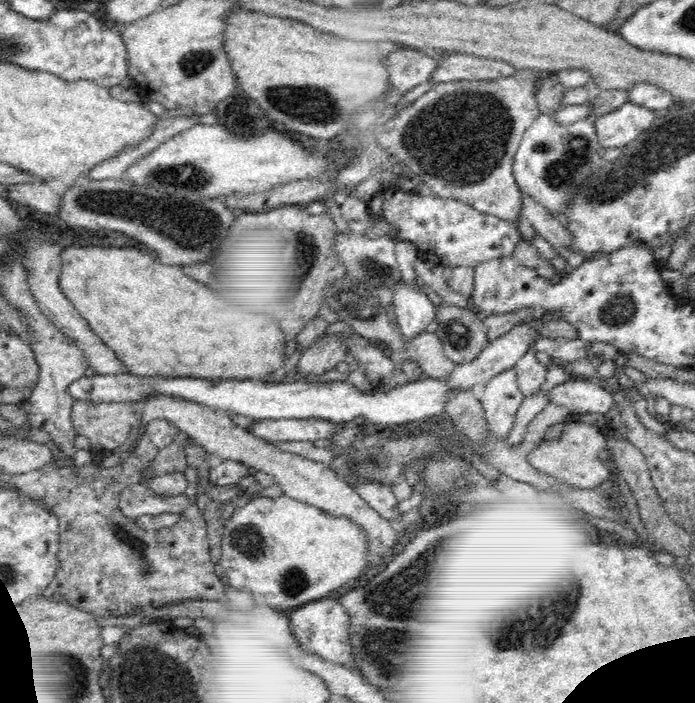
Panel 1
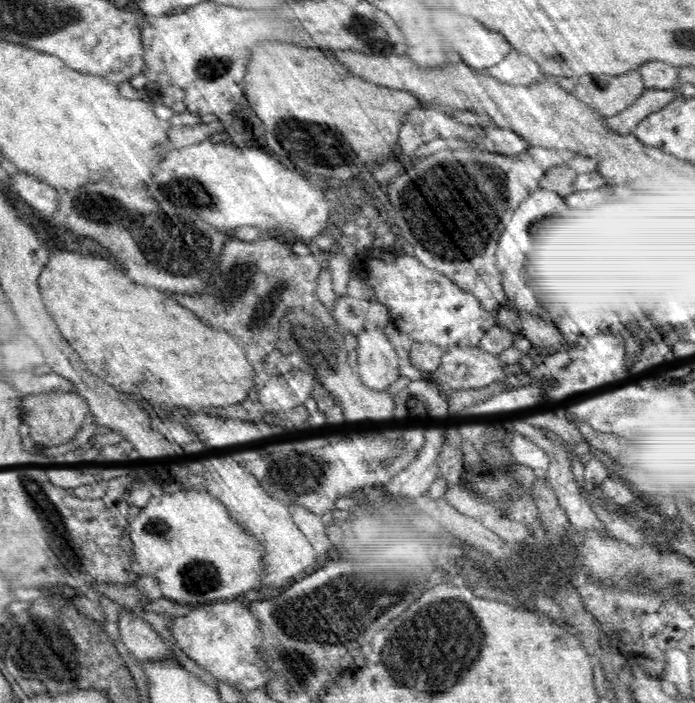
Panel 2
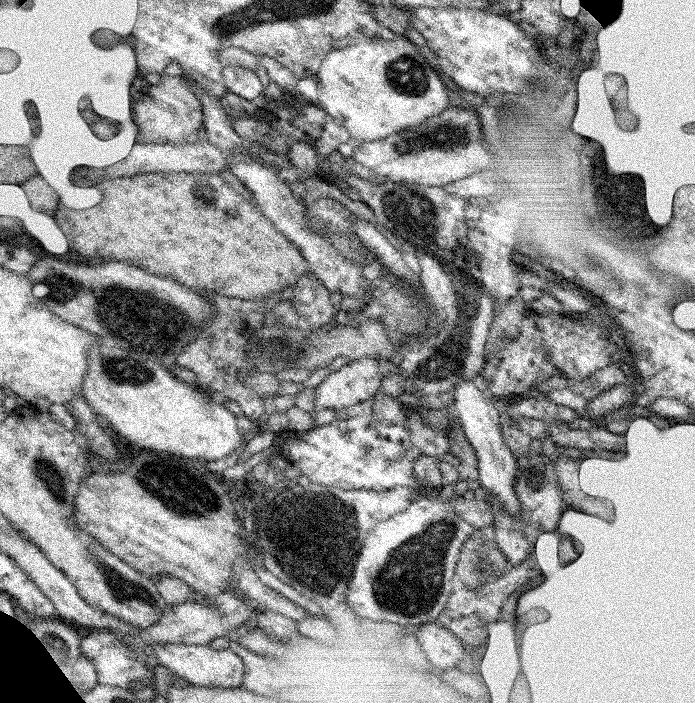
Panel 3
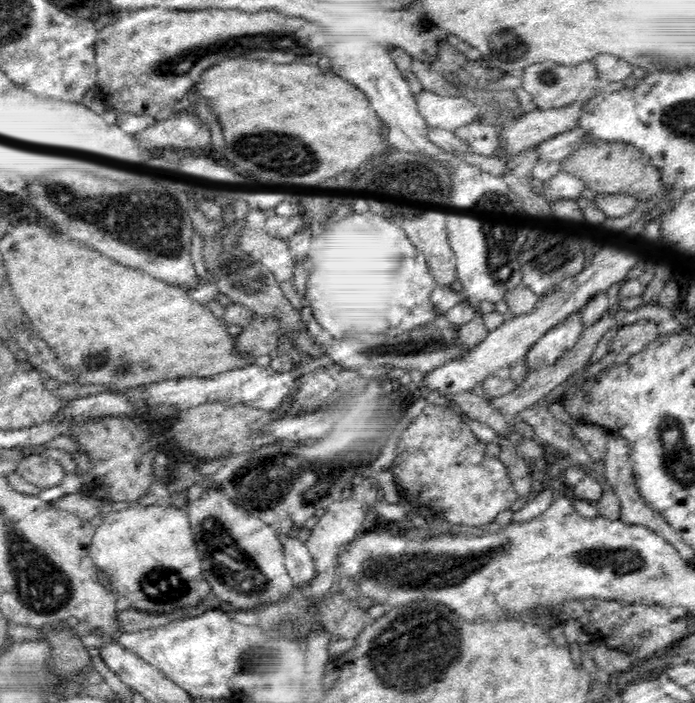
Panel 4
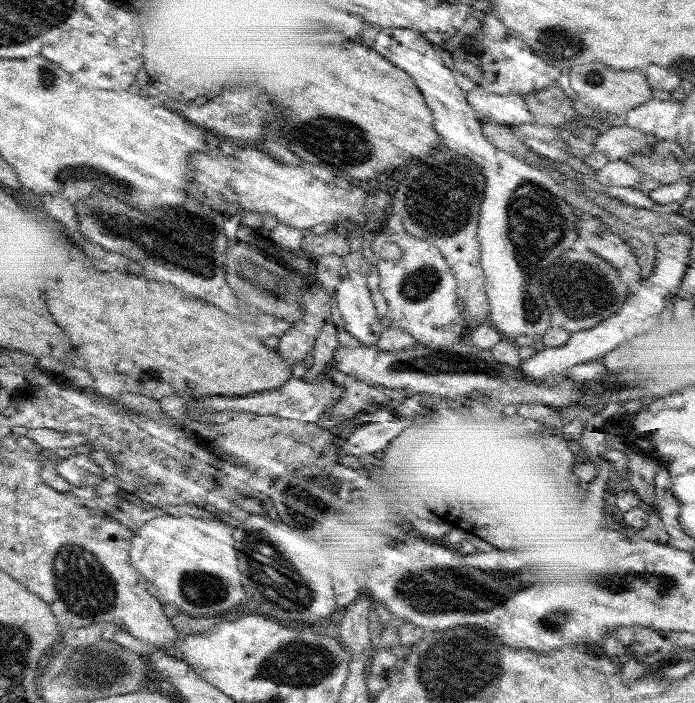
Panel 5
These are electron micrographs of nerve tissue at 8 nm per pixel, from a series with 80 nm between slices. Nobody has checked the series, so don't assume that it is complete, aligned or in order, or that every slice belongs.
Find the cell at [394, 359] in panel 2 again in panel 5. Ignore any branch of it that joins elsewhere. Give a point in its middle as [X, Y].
[353, 297]

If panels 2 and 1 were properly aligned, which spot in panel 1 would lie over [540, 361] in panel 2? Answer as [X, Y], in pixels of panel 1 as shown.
[574, 270]

